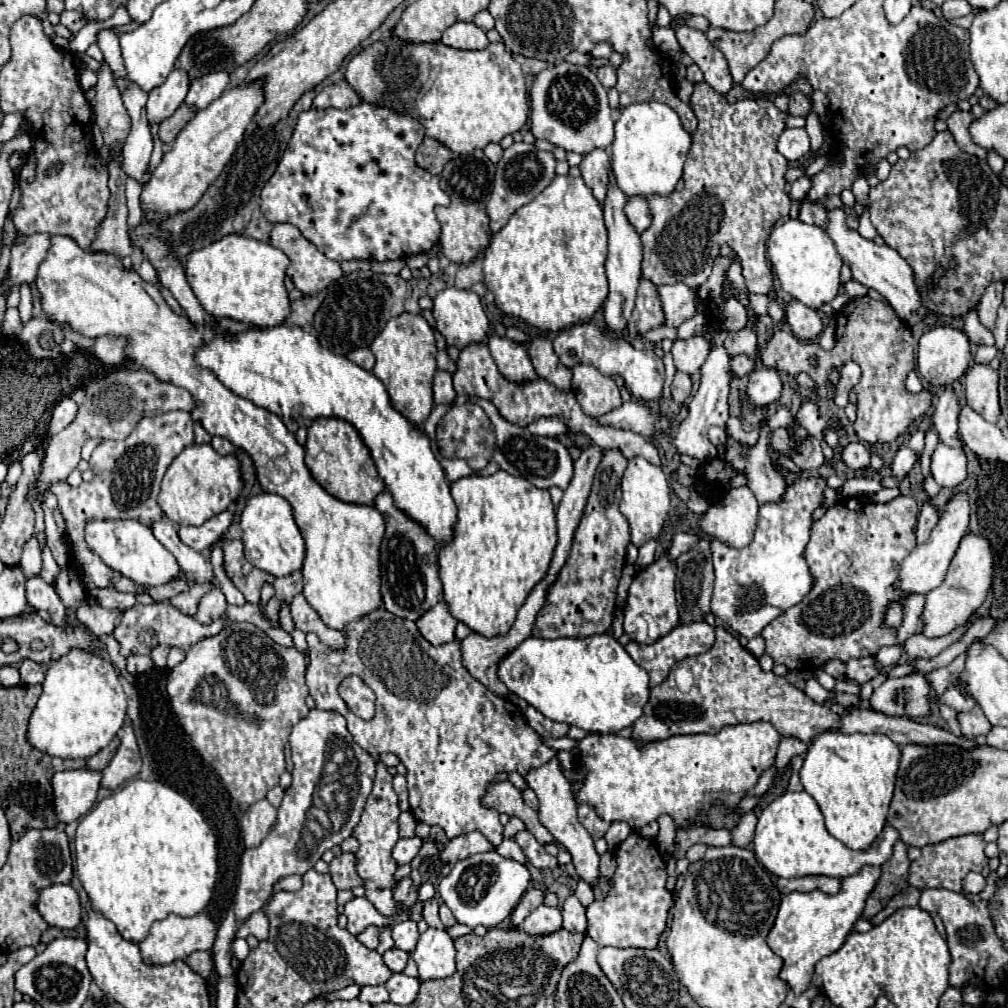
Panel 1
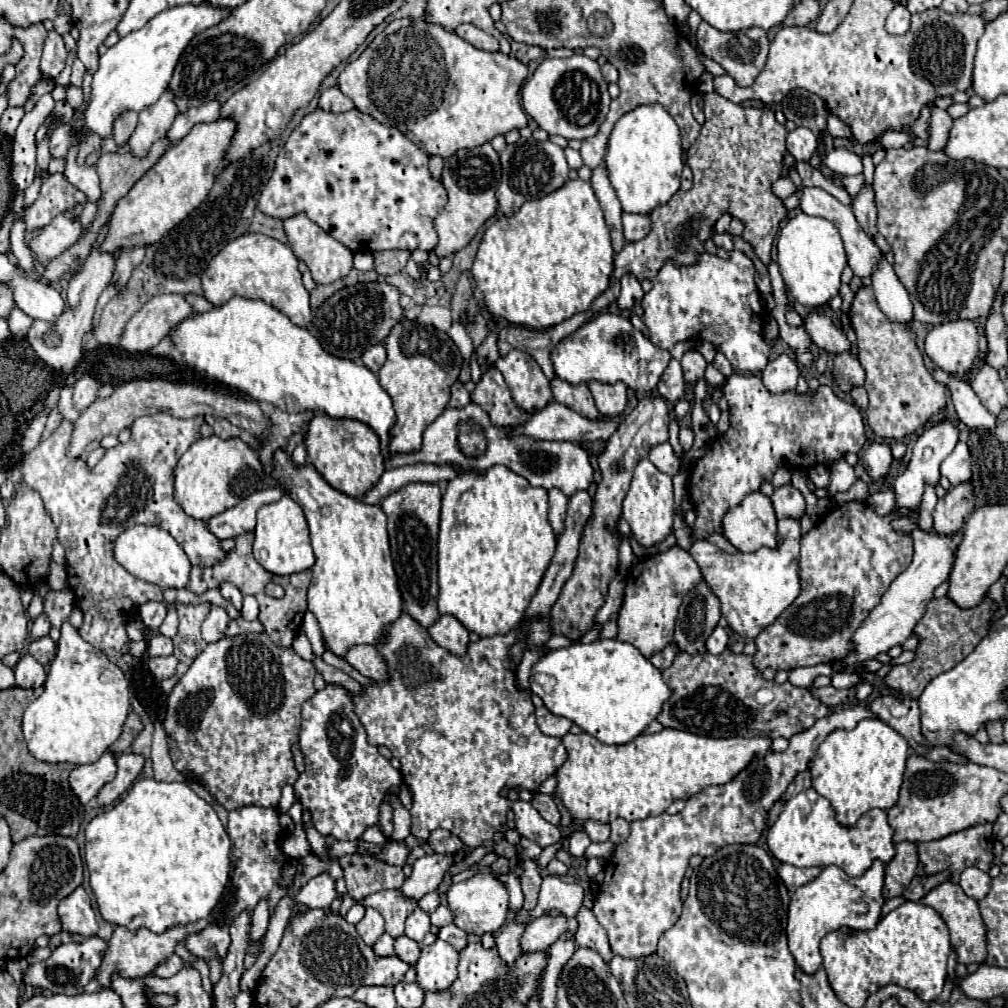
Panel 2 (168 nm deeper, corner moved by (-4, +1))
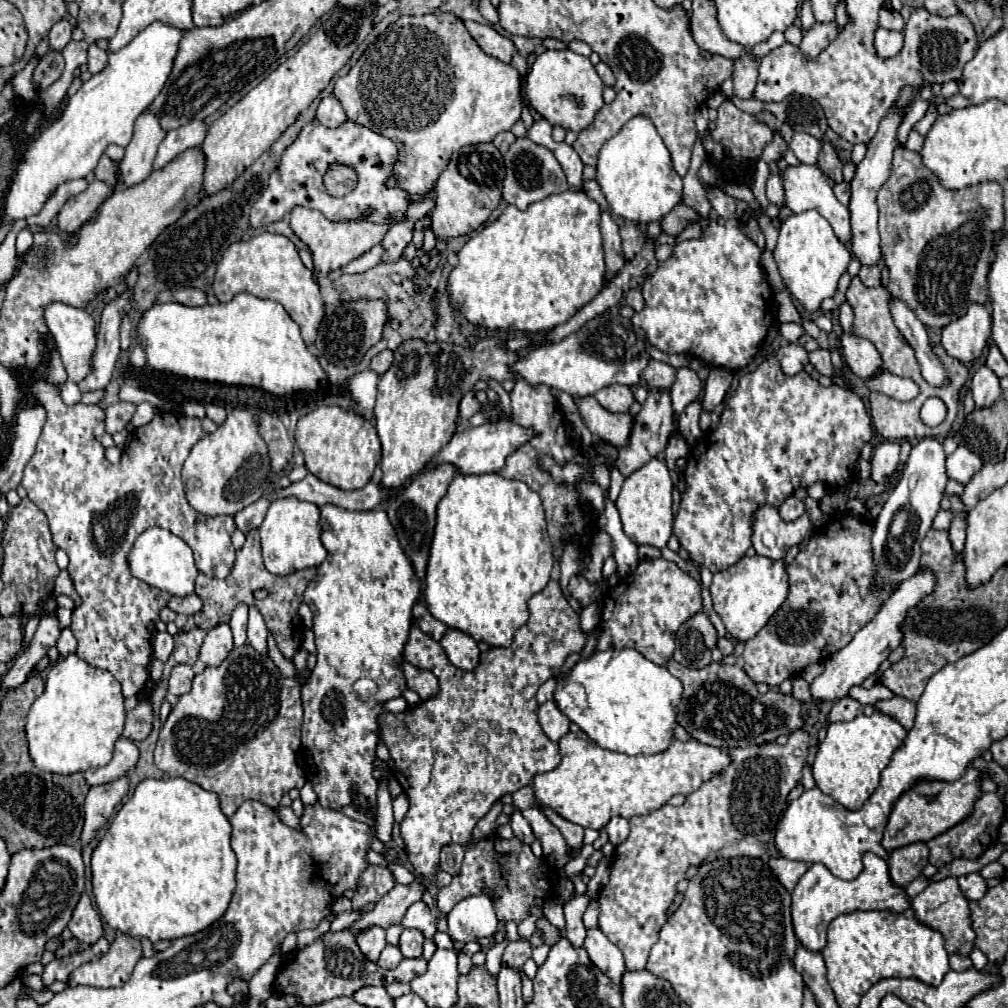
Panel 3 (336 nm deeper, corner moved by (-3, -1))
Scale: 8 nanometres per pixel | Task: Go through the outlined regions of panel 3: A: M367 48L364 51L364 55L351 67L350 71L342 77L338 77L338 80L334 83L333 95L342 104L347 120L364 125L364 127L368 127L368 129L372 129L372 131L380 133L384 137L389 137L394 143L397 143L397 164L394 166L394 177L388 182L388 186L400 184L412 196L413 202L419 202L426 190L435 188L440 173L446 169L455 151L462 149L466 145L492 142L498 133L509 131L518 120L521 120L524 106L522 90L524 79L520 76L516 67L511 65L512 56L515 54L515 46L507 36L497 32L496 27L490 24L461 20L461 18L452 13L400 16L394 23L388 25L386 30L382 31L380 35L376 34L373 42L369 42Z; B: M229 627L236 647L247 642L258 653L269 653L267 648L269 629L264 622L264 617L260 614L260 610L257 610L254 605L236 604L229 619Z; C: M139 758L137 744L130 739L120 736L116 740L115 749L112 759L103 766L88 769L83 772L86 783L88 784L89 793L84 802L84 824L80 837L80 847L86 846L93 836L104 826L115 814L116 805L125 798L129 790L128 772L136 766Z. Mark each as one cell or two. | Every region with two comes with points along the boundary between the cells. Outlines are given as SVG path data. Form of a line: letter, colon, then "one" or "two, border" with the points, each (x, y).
A: two, border (463, 20), (462, 22), (467, 32), (487, 54), (510, 64)
B: two, border (249, 606), (246, 622), (247, 641)
C: two, border (126, 775), (119, 776), (109, 782), (95, 784), (89, 788)

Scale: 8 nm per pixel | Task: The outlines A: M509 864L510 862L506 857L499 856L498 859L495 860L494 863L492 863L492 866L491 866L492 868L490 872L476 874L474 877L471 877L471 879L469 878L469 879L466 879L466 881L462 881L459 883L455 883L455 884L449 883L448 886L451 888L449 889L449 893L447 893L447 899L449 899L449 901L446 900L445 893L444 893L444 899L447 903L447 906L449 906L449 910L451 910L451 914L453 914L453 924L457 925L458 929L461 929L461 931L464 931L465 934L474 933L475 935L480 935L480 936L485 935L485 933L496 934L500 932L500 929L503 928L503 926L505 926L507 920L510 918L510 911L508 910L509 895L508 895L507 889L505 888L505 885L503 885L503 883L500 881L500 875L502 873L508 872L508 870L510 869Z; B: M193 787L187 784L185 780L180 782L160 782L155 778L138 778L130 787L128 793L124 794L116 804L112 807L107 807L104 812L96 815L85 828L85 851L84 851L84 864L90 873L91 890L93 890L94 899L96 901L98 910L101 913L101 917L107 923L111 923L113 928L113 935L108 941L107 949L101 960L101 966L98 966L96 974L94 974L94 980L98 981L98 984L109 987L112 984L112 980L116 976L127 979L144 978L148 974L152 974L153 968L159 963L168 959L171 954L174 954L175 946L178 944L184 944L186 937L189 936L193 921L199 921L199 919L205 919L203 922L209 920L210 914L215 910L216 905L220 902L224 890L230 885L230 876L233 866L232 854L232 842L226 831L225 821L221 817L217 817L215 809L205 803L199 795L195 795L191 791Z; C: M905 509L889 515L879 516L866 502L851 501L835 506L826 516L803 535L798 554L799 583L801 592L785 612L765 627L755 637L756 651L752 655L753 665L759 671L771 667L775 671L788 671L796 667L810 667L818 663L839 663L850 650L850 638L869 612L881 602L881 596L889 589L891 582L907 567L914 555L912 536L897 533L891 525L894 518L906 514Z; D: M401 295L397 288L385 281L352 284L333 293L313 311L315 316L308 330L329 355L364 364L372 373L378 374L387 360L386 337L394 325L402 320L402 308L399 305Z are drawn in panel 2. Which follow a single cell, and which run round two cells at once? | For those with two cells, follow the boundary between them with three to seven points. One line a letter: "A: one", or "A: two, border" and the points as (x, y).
A: one
B: two, border (114, 926), (126, 926), (132, 930), (144, 926), (156, 933), (179, 924), (189, 927)
C: one
D: two, border (384, 343), (374, 344), (370, 347), (361, 356), (362, 363)

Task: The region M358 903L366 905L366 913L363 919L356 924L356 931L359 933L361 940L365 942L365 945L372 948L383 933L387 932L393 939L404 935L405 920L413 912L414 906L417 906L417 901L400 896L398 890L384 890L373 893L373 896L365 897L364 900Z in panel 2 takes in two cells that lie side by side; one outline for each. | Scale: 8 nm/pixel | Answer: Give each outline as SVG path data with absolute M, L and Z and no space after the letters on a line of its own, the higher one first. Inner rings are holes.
M384 890L373 893L373 896L365 897L358 903L373 907L381 913L385 931L393 939L404 935L405 920L413 912L414 906L417 906L417 901L400 896L398 890Z
M366 906L366 913L363 919L356 924L356 931L365 945L373 948L377 939L386 933L381 913L373 907Z

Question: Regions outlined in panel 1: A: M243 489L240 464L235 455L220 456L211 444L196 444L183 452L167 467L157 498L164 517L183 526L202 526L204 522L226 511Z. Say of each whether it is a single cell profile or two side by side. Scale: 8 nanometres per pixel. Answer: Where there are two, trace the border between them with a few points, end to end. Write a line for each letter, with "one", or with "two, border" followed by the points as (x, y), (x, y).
A: one

